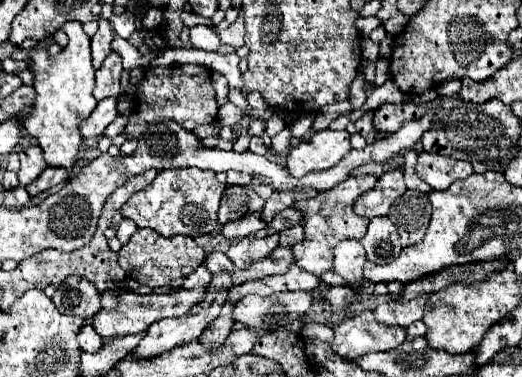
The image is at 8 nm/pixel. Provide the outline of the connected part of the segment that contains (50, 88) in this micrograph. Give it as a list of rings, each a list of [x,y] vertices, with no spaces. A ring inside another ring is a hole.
[[[65,22],[61,30],[67,34],[69,42],[57,56],[49,56],[45,48],[37,48],[29,58],[29,70],[35,74],[33,88],[37,90],[37,98],[31,112],[23,116],[23,126],[31,136],[39,140],[39,146],[45,154],[45,162],[49,166],[65,166],[67,170],[73,170],[81,146],[79,124],[89,118],[89,114],[97,106],[97,100],[93,98],[95,68],[91,64],[91,40],[83,32],[81,22]]]

